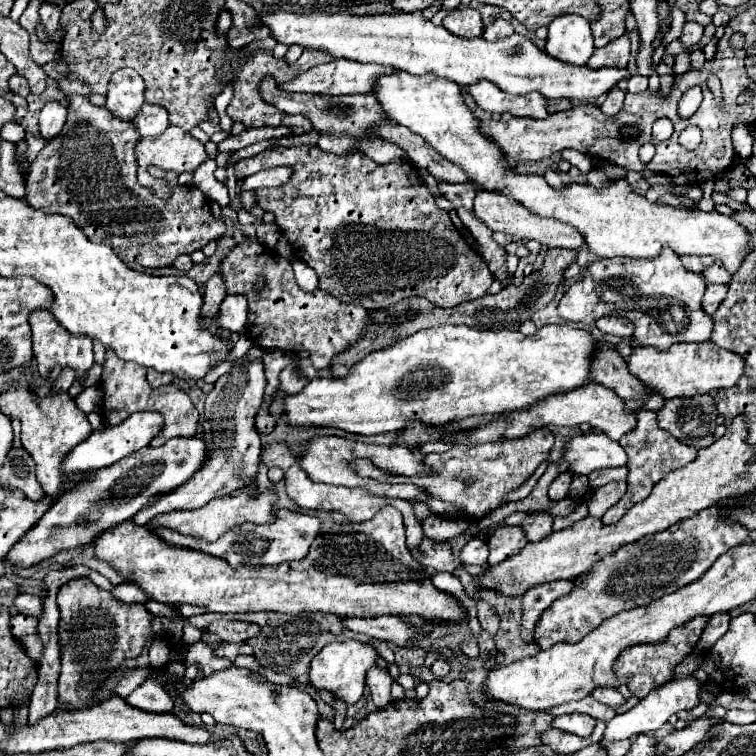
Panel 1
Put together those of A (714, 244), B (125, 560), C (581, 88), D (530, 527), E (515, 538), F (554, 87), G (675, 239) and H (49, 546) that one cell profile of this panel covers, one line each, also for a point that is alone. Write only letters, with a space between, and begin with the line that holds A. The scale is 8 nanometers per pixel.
A G
B
C F
D
E
H

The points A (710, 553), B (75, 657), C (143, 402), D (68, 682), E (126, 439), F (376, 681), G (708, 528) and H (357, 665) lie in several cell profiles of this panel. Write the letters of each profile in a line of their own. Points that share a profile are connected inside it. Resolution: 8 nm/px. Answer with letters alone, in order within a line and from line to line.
A G
B D
C
E
F
H

